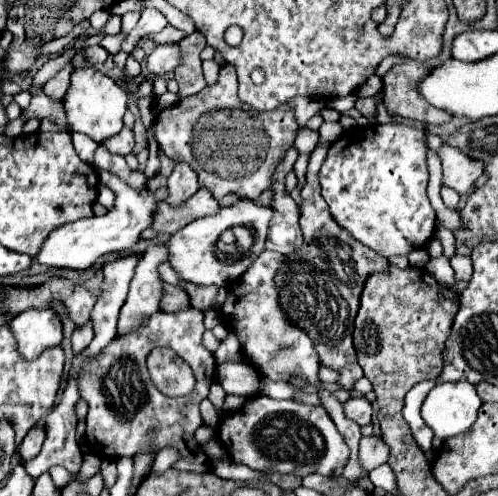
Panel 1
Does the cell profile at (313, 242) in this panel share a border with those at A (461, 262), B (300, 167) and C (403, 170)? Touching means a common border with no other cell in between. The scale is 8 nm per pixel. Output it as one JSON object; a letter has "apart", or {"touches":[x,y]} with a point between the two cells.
{"A":"apart","B":{"touches":[306,171]},"C":{"touches":[334,218]}}

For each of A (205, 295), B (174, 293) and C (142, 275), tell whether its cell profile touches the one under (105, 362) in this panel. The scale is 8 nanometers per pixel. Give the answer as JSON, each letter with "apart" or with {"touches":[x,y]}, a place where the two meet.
{"A":{"touches":[198,309]},"B":{"touches":[176,311]},"C":{"touches":[139,326]}}

